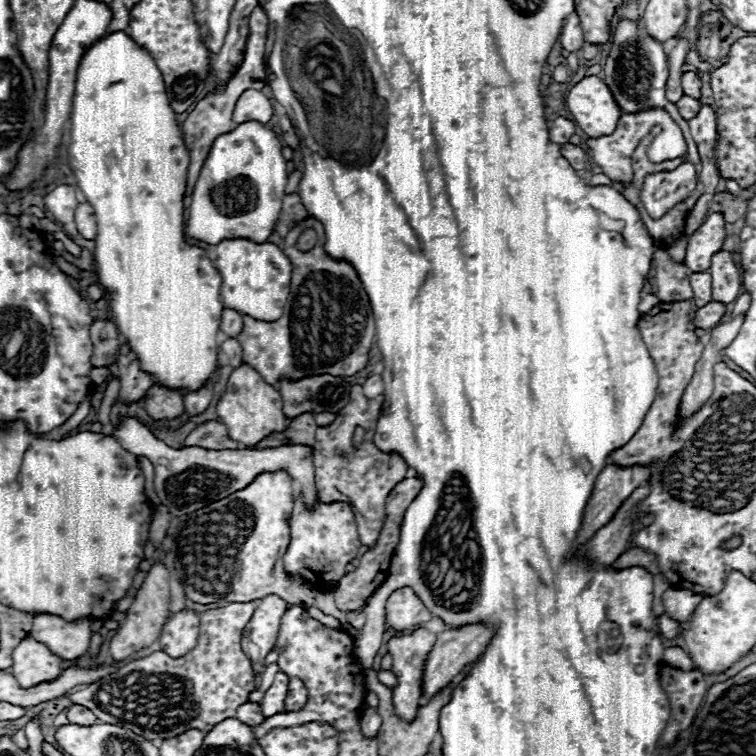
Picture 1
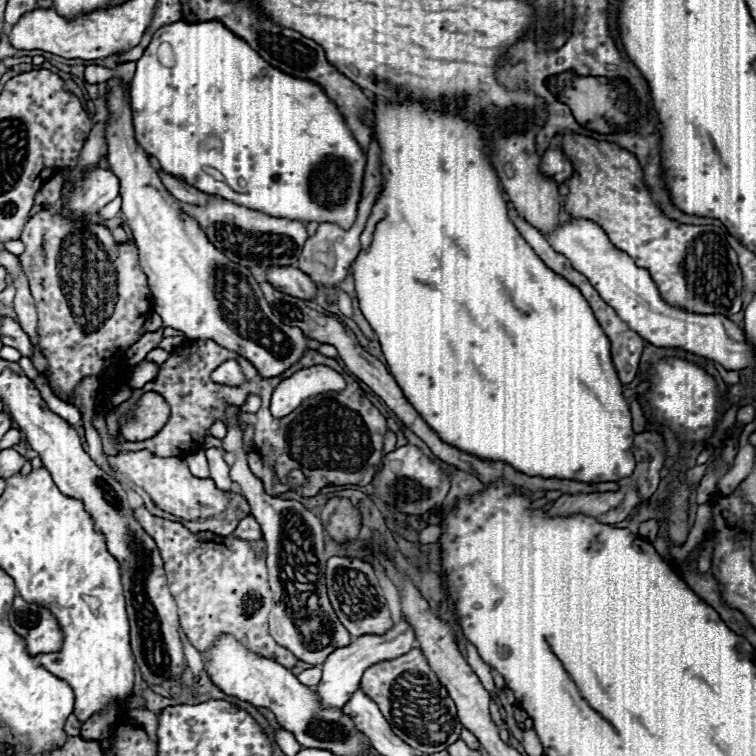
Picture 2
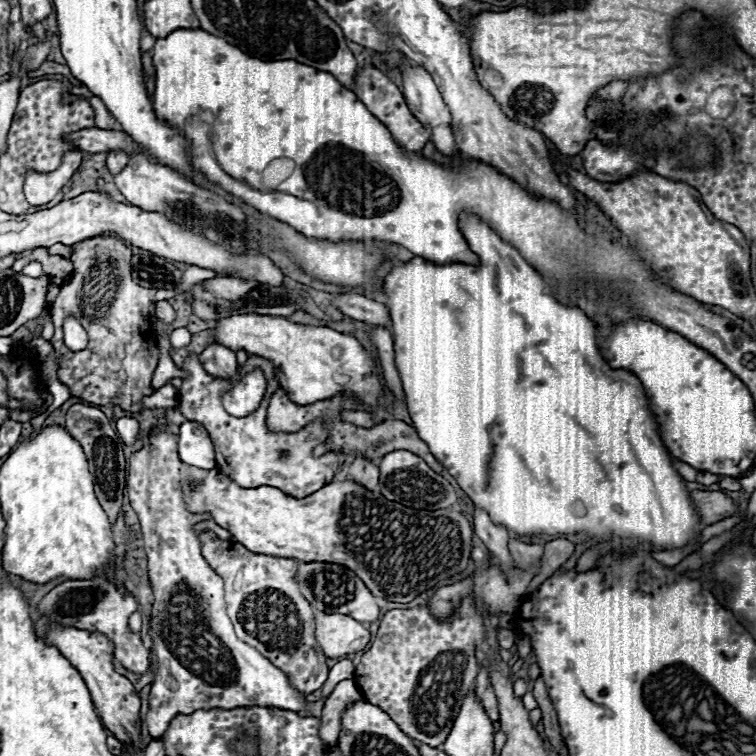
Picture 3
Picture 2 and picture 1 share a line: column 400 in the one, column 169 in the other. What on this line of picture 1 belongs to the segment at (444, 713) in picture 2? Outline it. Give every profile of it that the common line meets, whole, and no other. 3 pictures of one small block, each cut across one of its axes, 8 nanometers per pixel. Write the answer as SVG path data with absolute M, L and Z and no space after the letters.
M260 600L246 604L234 602L226 608L204 612L196 648L180 658L170 658L160 650L146 658L132 660L116 672L92 682L88 688L72 692L72 702L92 710L100 722L130 728L146 740L176 738L190 728L210 732L218 722L236 718L236 710L246 704L248 696L256 690L252 662L242 652L240 640L258 604Z

